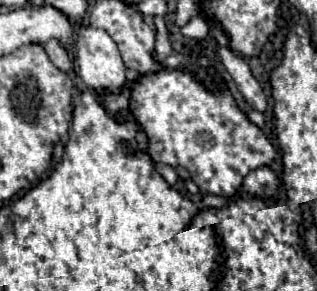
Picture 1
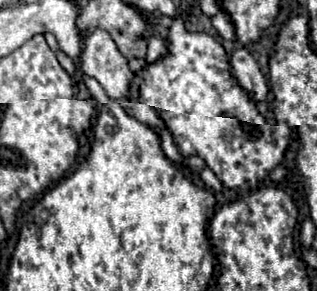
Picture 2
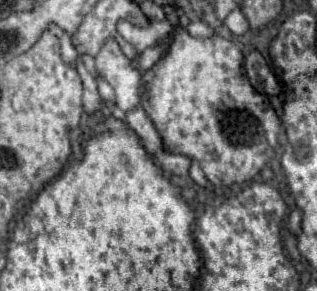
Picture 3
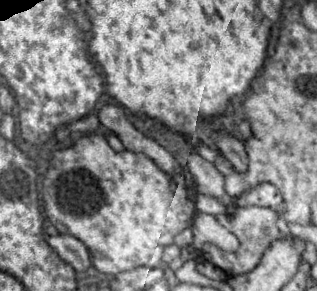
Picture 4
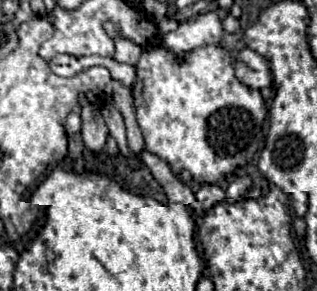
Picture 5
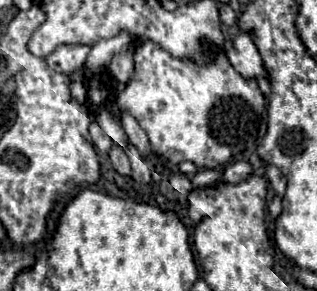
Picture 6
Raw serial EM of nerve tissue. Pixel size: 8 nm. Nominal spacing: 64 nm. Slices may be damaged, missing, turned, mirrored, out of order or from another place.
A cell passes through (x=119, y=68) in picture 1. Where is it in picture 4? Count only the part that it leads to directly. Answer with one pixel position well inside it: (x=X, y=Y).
(x=207, y=180)

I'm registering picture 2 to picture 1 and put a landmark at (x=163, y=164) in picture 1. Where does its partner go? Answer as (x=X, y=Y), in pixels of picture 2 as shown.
(x=186, y=159)

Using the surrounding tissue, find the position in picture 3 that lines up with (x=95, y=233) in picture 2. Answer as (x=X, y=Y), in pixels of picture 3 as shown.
(x=85, y=233)

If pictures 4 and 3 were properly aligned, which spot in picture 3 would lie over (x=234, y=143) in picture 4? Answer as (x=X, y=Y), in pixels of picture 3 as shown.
(x=92, y=121)

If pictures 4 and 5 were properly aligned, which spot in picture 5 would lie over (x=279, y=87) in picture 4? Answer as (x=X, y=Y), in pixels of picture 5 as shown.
(x=19, y=159)

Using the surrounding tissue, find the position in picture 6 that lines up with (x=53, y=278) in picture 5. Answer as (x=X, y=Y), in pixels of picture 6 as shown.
(x=51, y=287)

